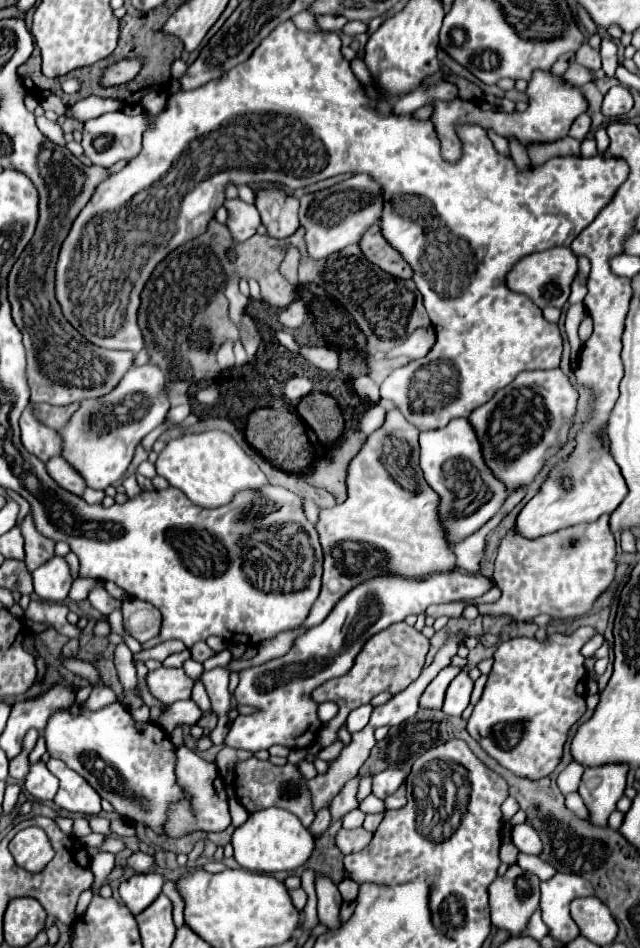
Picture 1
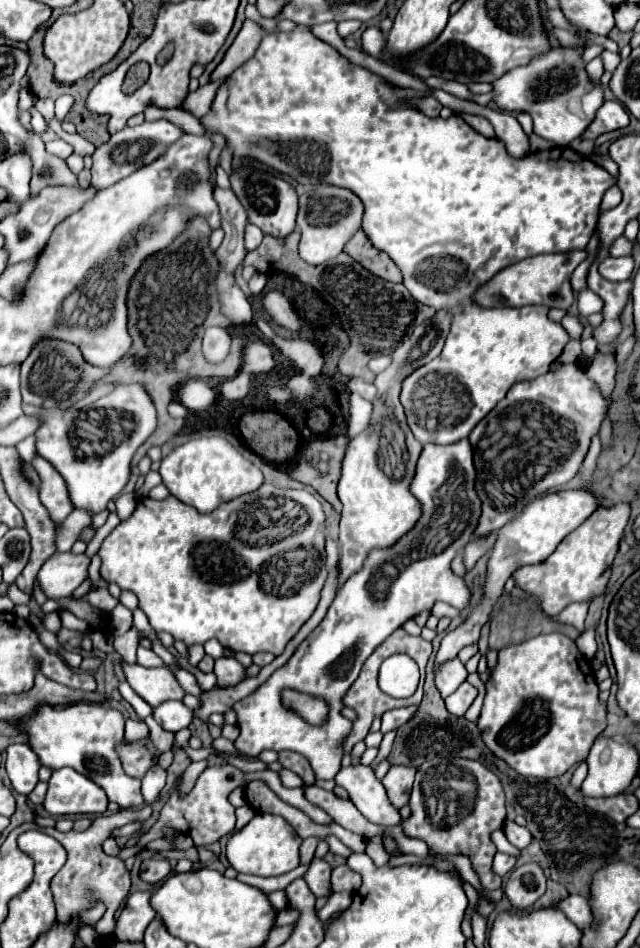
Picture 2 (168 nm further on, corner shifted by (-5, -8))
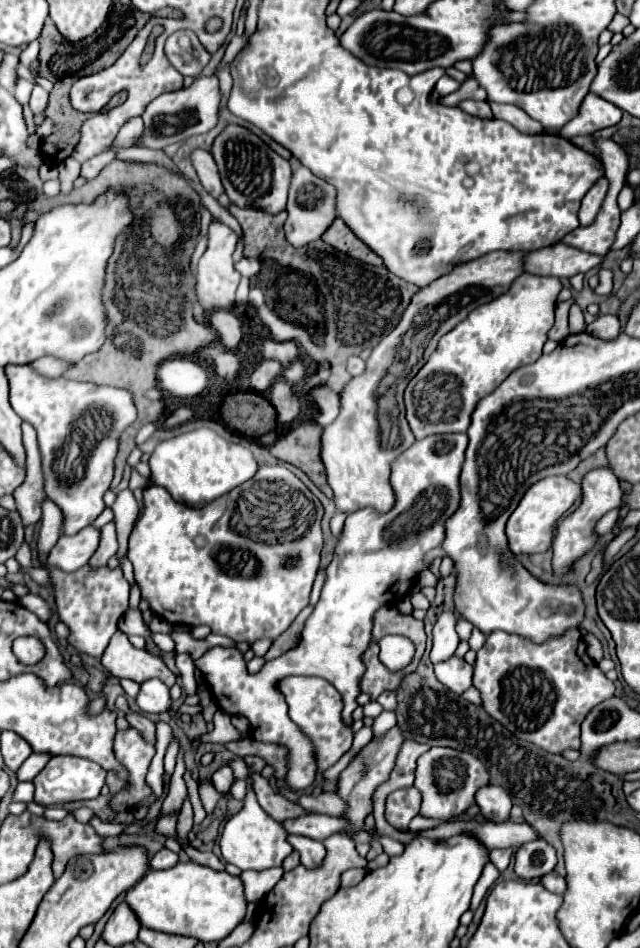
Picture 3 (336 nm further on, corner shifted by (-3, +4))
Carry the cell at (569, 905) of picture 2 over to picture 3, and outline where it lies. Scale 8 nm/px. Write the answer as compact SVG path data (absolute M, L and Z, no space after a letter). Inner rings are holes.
M550 872L550 874L542 876L542 878L540 878L540 884L542 884L546 890L554 892L554 894L564 894L564 892L566 892L566 880L564 880L558 872Z

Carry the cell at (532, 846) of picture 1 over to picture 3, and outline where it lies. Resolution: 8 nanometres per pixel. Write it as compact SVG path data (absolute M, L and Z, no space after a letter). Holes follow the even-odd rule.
M486 784L486 788L478 788L478 792L474 794L474 800L480 812L494 822L506 822L506 818L510 816L512 800L502 788L494 784Z

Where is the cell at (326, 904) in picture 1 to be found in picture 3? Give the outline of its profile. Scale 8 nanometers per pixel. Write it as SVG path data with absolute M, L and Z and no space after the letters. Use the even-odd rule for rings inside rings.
M290 834L288 840L290 840L290 846L300 854L300 862L302 862L306 868L316 868L316 866L320 866L320 862L322 862L324 856L326 856L326 850L324 850L322 842L312 840L312 838L294 836L294 834Z

